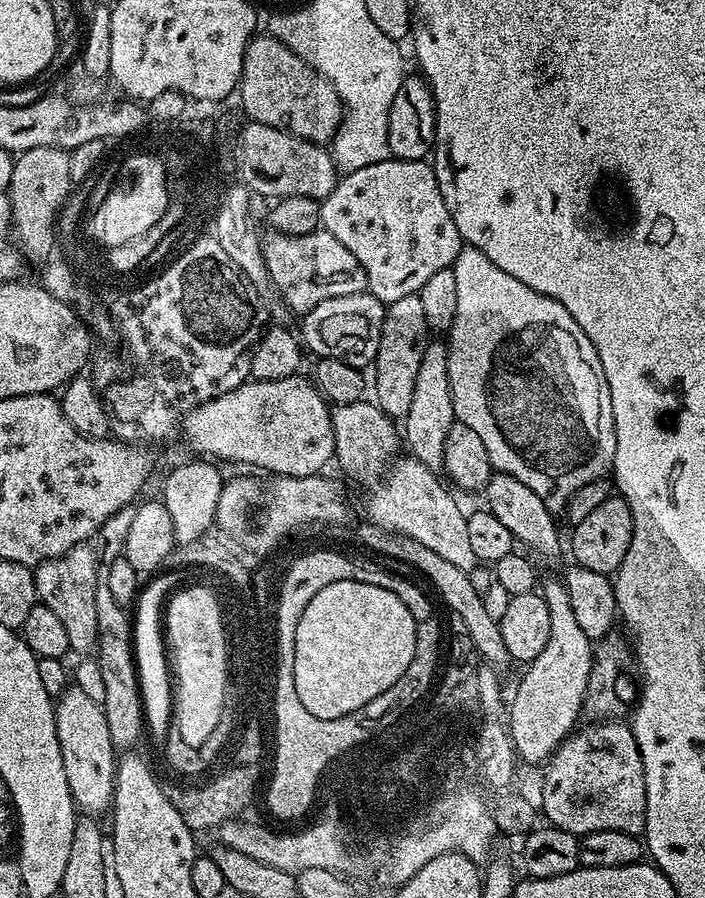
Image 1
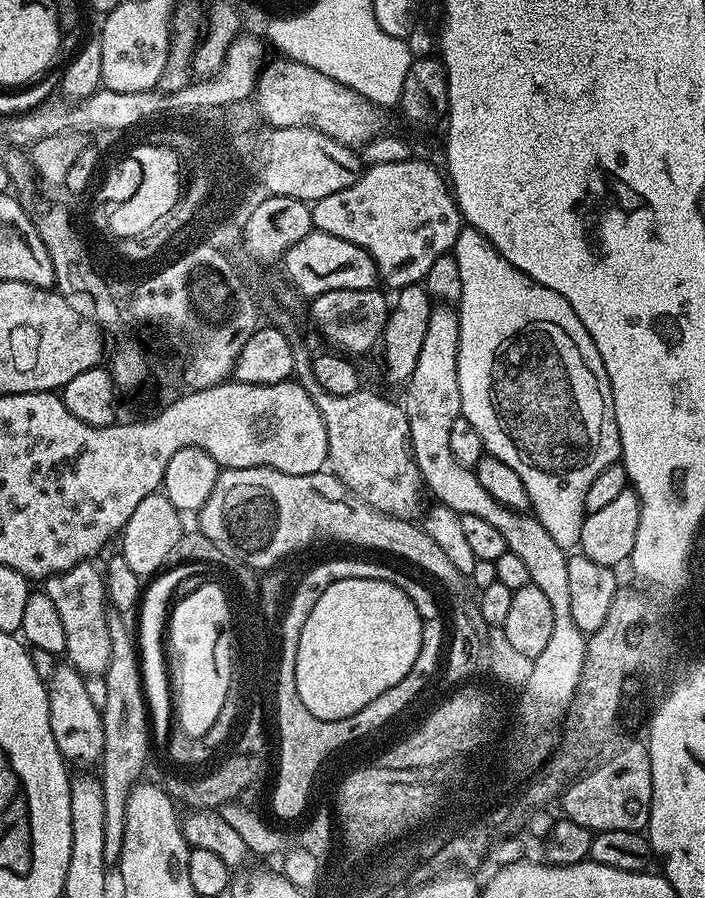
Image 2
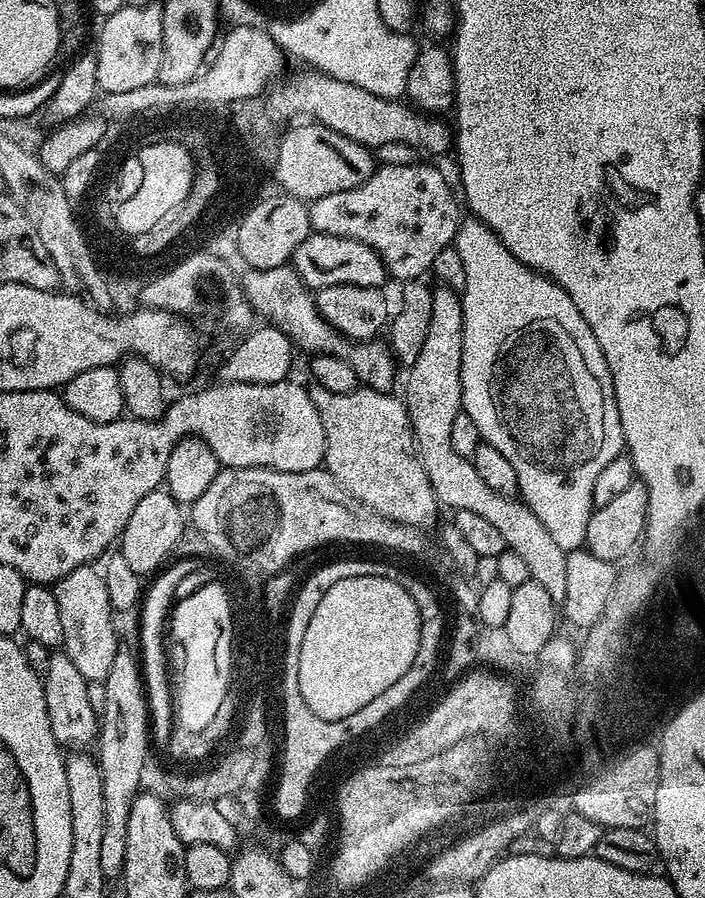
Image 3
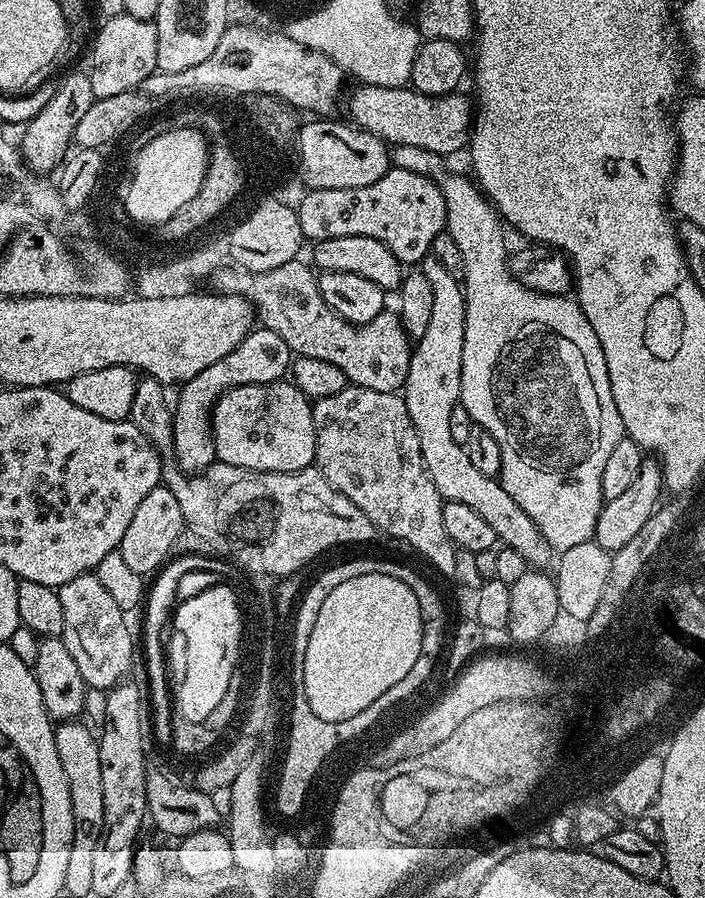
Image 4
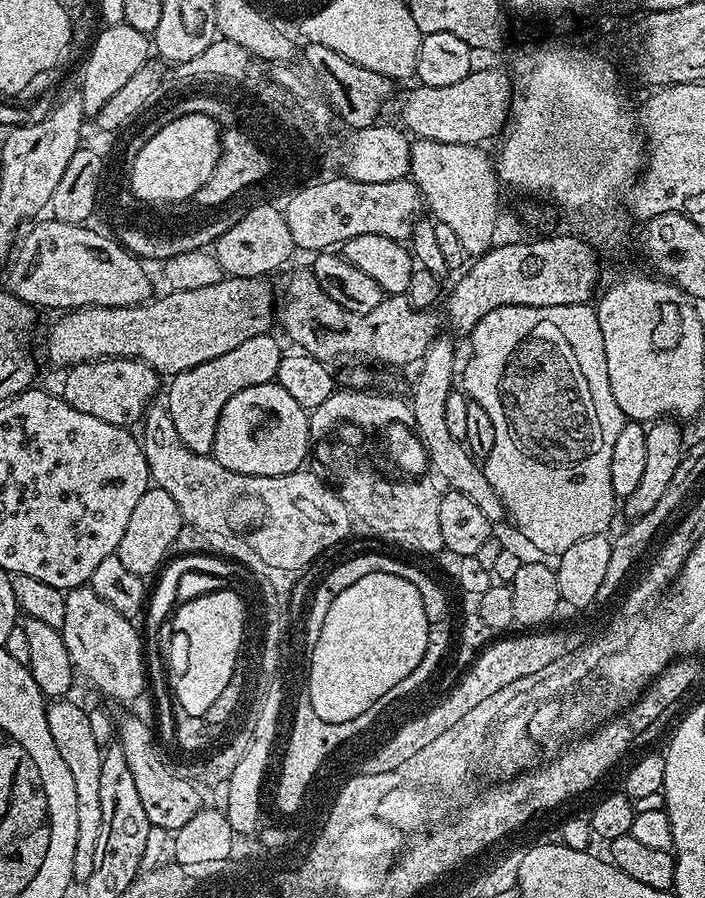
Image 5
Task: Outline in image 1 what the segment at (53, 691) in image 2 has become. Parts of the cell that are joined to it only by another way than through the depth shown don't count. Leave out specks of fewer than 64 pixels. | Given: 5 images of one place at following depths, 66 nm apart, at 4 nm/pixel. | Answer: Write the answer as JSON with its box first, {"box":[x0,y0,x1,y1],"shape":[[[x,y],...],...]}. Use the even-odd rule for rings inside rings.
{"box":[54,686,118,818],"shape":[[[69,686],[54,704],[54,734],[60,747],[60,768],[66,770],[68,795],[81,813],[93,818],[112,807],[118,767],[118,749],[112,745],[103,704],[92,701],[84,691]]]}

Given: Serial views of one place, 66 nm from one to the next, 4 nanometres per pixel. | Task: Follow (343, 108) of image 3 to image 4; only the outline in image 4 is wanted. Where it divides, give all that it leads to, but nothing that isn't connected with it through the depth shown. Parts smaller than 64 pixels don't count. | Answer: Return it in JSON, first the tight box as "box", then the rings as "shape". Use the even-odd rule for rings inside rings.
{"box":[348,84,474,158],"shape":[[[366,84],[357,87],[348,110],[351,123],[392,146],[430,150],[442,158],[469,143],[474,127],[474,104],[459,91],[446,96],[427,96],[411,86],[384,88]]]}

